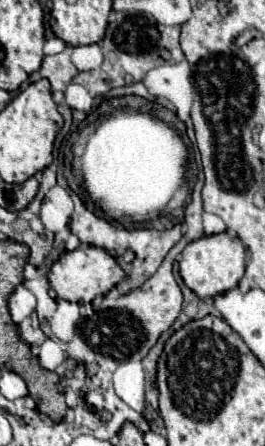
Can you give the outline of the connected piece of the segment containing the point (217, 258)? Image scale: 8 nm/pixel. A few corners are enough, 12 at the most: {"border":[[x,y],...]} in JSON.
{"border":[[230,232],[190,242],[178,262],[202,300],[238,286],[246,248]]}

